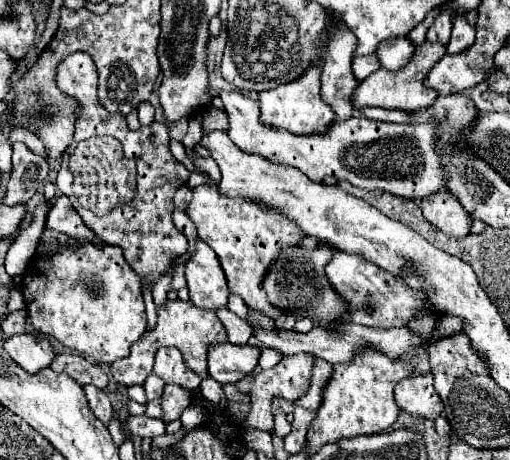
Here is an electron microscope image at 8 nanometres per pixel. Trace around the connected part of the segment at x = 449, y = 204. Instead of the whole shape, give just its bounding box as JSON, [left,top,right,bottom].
[421,190,473,238]

